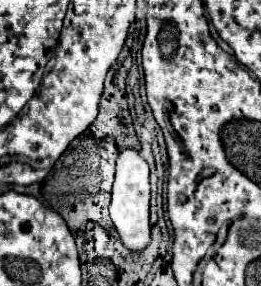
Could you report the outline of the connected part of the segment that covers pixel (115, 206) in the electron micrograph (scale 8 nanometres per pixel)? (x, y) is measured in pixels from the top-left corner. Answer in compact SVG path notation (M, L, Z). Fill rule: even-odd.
M129 147L129 149L119 151L109 211L111 211L111 221L113 221L121 241L133 251L141 251L151 239L149 197L151 195L149 195L149 165L147 165L147 161L141 157L141 153L137 149Z

